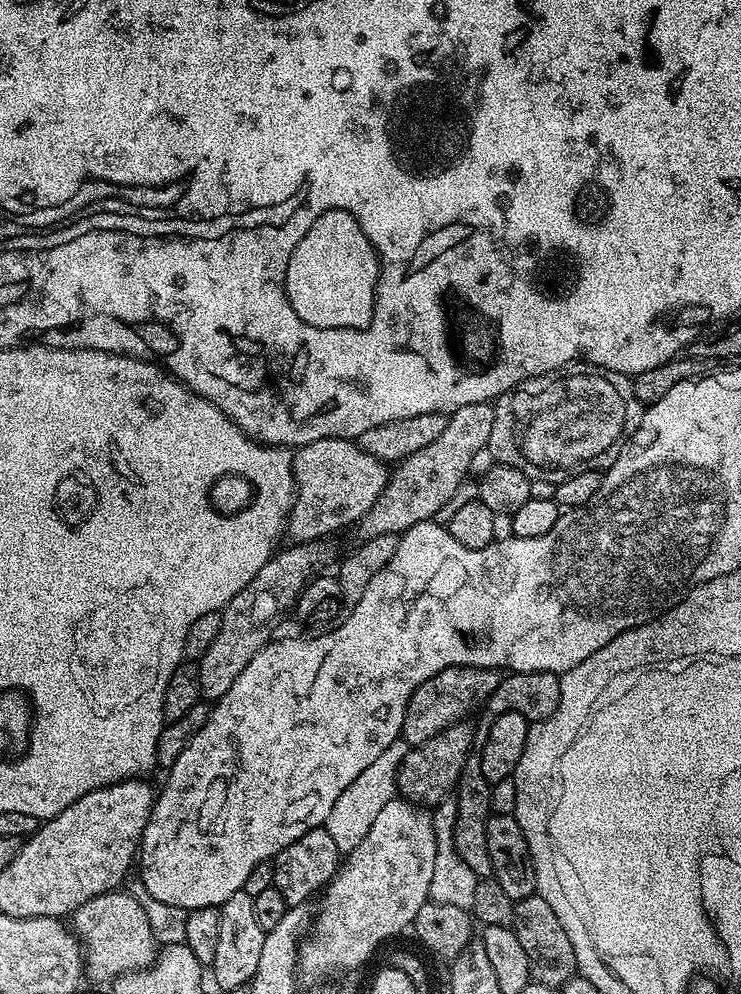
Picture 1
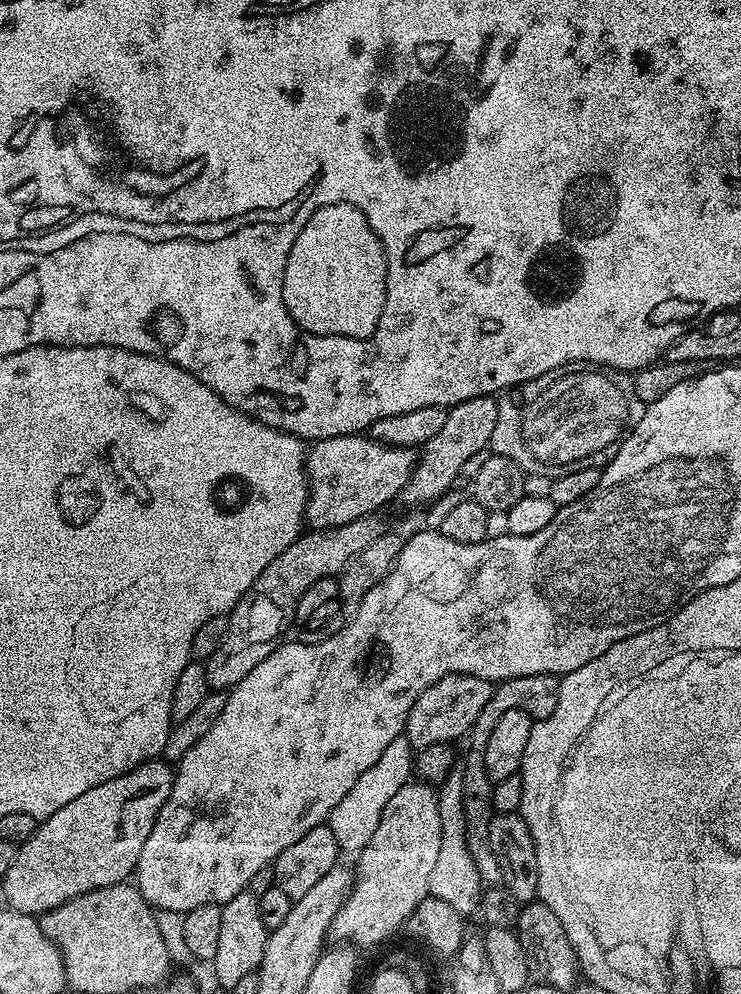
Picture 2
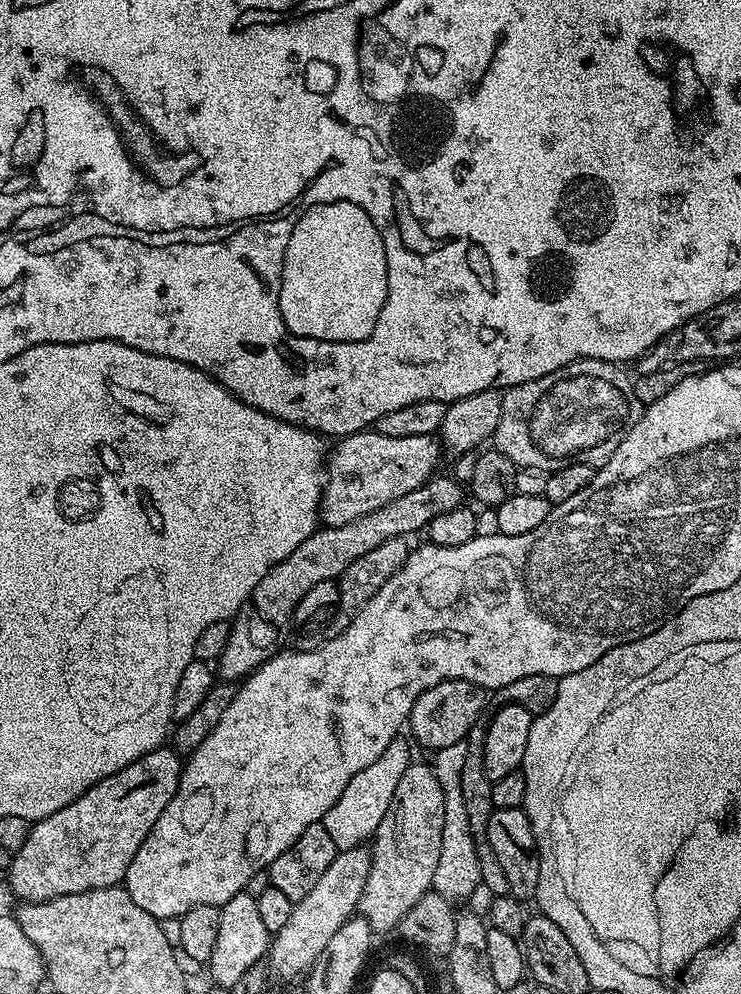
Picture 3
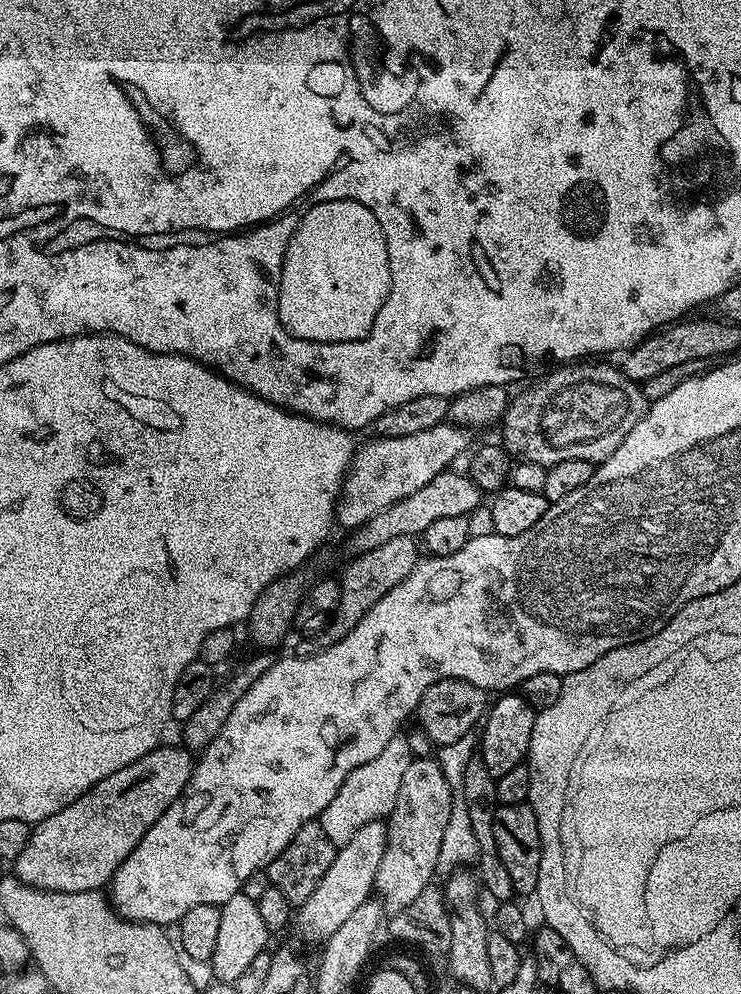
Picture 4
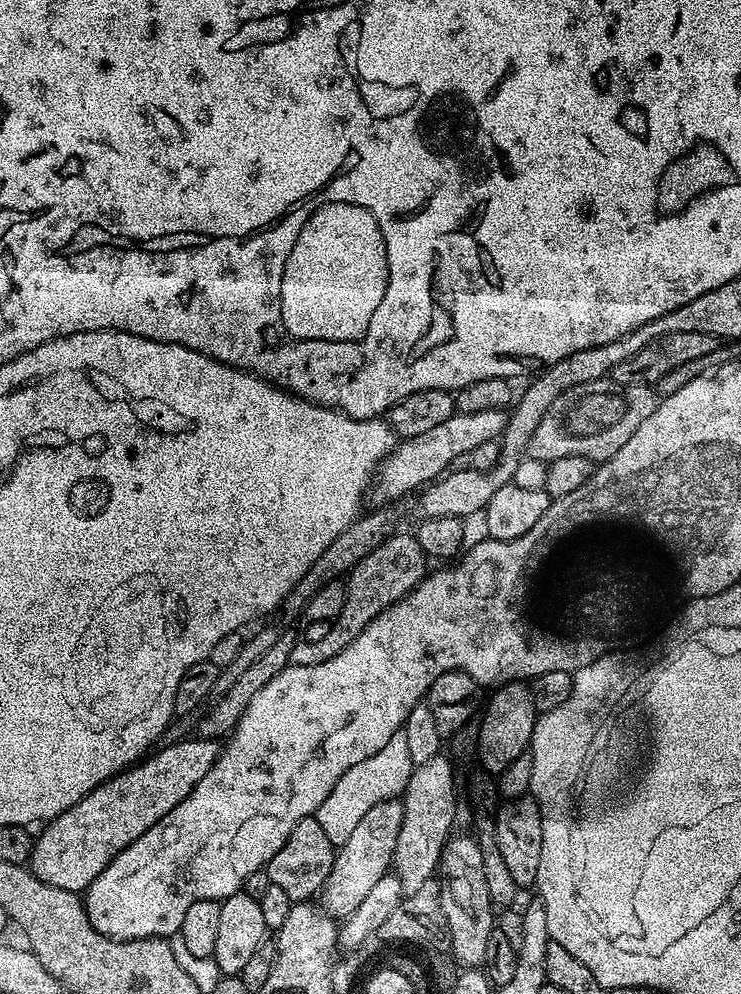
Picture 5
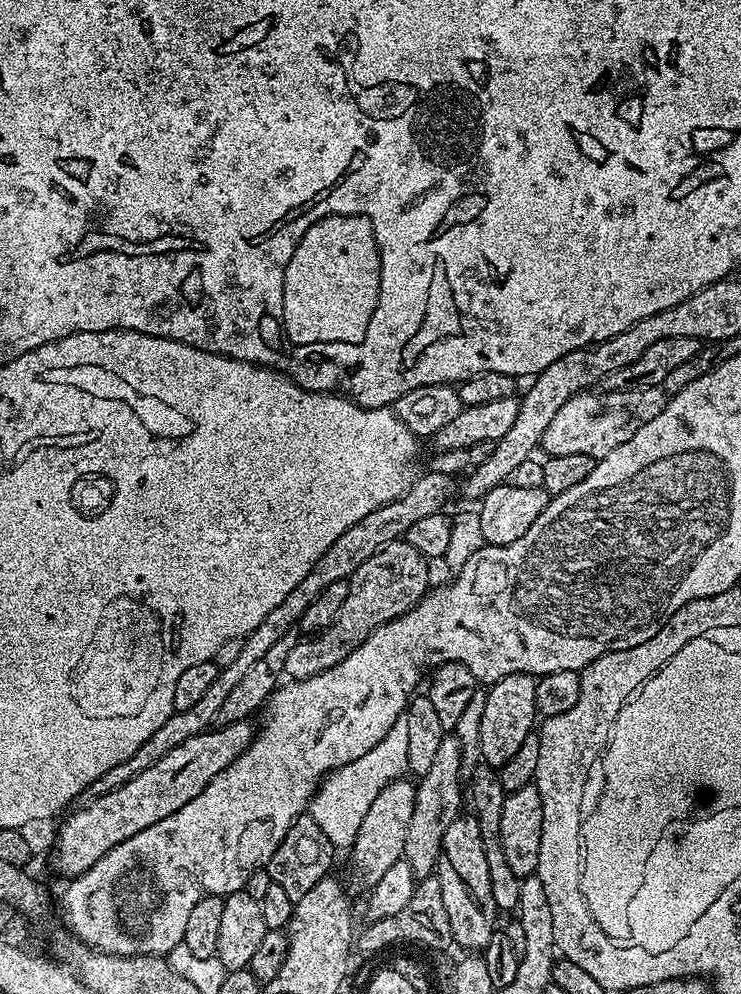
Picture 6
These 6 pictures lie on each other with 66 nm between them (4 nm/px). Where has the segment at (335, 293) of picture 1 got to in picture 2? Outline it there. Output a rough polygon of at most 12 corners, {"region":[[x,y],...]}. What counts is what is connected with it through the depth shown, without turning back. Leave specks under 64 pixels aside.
{"region":[[320,207],[287,256],[304,332],[364,339],[388,259],[357,207]]}

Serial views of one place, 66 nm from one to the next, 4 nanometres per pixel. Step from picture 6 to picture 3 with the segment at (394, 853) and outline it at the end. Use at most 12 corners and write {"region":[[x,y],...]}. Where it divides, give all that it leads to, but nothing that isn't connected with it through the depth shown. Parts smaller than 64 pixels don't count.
{"region":[[337,851],[271,937],[275,975],[311,972],[357,915],[372,854]]}

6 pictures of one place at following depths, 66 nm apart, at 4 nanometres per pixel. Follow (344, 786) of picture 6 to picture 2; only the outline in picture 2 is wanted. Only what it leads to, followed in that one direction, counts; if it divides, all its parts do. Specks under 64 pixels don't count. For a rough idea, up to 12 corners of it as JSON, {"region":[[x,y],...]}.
{"region":[[394,738],[326,823],[341,853],[374,838],[406,783],[407,739]]}

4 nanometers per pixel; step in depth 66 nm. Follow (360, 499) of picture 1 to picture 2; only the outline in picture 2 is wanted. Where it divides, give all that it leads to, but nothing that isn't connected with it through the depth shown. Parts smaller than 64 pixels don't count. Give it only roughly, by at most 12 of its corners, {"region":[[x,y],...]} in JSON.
{"region":[[367,434],[307,449],[309,529],[337,528],[395,501],[411,448]]}

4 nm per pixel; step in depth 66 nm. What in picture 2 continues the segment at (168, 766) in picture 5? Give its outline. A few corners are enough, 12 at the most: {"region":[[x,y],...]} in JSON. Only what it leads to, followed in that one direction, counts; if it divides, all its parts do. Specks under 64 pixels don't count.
{"region":[[148,760],[37,823],[2,878],[39,918],[135,873],[171,763]]}

